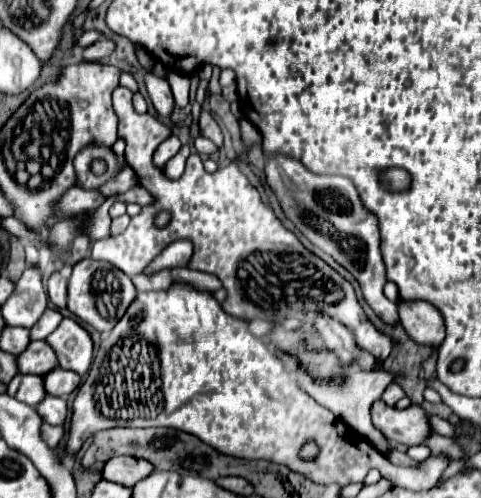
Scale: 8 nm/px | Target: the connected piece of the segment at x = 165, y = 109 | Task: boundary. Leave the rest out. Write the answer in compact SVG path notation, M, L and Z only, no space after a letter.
M150 73L150 75L146 75L146 87L148 87L152 105L158 111L158 115L170 117L174 111L174 99L172 99L172 91L170 91L168 81Z

